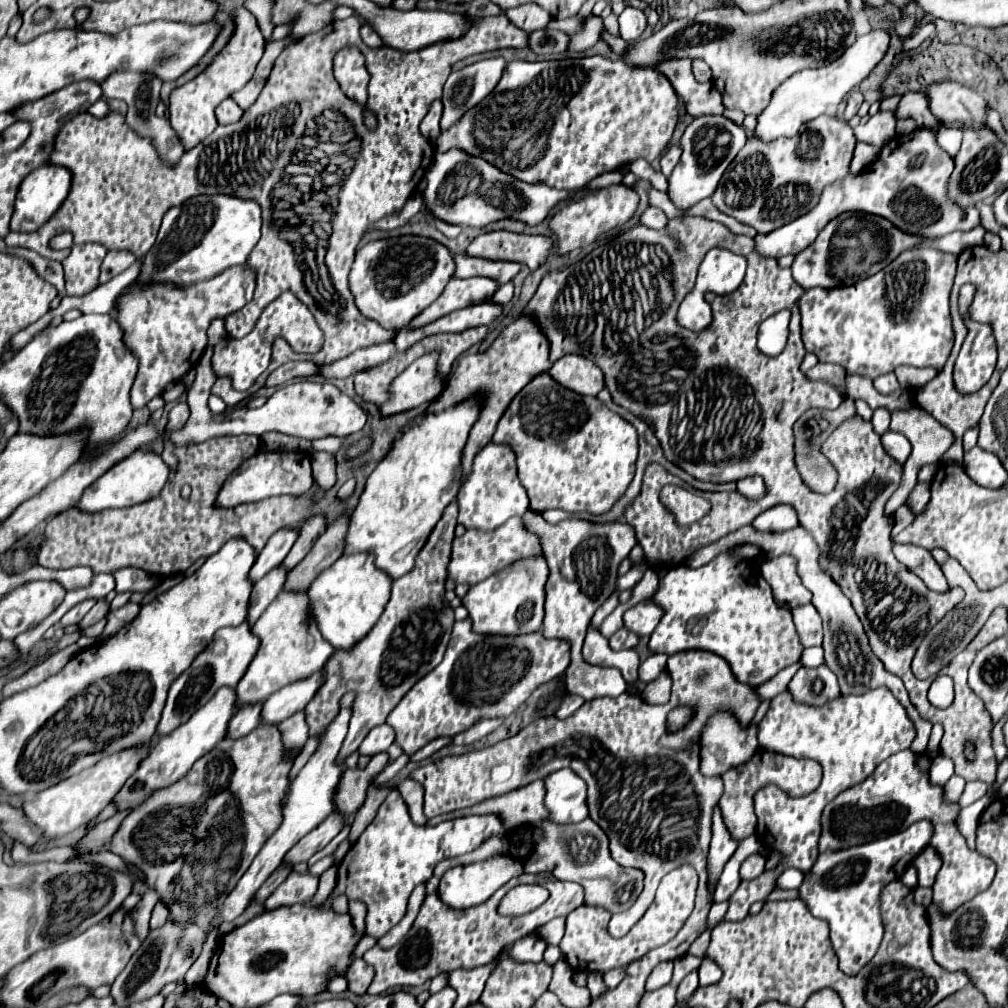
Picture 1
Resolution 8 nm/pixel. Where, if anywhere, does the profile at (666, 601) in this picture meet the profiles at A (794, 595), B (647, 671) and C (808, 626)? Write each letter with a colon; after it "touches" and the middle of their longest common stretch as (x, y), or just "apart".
A: touches (772, 590)
B: touches (661, 652)
C: touches (795, 629)

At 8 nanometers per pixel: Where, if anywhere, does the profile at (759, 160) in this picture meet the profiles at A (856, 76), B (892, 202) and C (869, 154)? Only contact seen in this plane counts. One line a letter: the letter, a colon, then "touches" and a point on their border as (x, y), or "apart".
A: touches (788, 136)
B: touches (806, 212)
C: touches (852, 157)

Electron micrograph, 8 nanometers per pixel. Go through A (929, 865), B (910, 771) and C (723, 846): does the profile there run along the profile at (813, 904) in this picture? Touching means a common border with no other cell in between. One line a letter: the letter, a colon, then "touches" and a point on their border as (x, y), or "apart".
A: touches (921, 851)
B: touches (887, 836)
C: apart

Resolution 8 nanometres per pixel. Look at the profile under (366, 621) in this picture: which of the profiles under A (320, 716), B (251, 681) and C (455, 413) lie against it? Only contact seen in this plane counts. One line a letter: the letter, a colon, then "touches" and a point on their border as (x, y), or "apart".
A: touches (373, 625)
B: touches (315, 622)
C: touches (373, 562)

